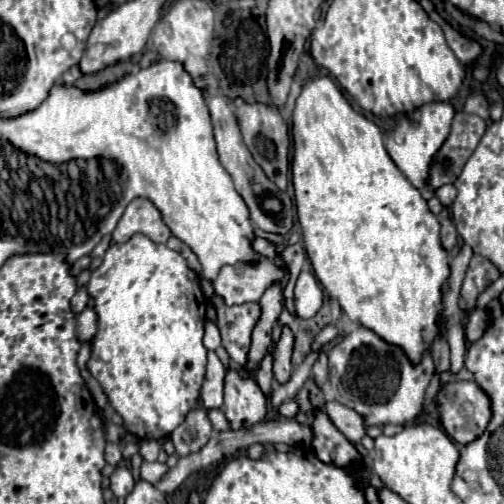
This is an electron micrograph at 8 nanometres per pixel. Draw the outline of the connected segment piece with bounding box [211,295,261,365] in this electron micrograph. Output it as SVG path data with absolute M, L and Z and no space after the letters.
M211 297L217 309L217 327L223 337L223 347L227 349L231 361L243 365L247 363L247 349L251 345L251 331L259 319L257 303L243 303L235 307L227 307L221 297Z

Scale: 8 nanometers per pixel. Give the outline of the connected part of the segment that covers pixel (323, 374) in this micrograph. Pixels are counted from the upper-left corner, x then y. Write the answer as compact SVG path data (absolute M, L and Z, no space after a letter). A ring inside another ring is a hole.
M321 351L315 365L313 365L313 377L317 385L323 385L327 381L327 351Z

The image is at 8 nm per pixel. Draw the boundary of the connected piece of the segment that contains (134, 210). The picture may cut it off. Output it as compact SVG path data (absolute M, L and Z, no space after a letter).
M133 199L129 203L117 229L113 231L113 241L125 243L135 233L143 233L155 243L167 243L171 237L171 231L163 223L159 209L149 199Z

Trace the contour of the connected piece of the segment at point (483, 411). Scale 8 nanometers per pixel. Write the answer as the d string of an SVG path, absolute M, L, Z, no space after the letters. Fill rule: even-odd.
M451 381L441 387L437 399L439 399L437 409L439 409L441 423L447 431L447 435L455 443L467 445L483 435L483 431L491 419L491 401L489 401L487 393L481 391L475 381Z

